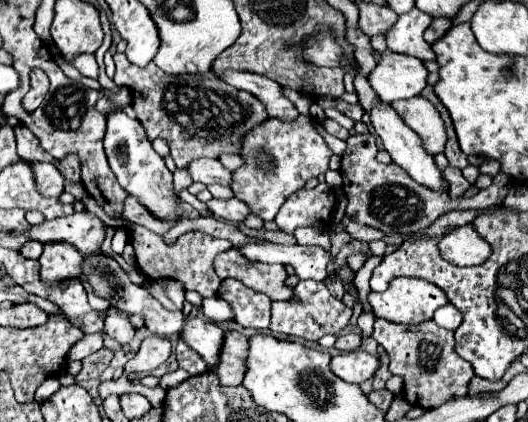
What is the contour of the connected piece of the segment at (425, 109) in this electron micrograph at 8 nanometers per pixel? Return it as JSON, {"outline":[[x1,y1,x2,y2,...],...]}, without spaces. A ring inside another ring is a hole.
{"outline":[[414,96,410,100,396,100,392,108,400,114,400,118,410,126,424,142,424,146,438,154,444,150,446,132,438,110,422,96]]}

